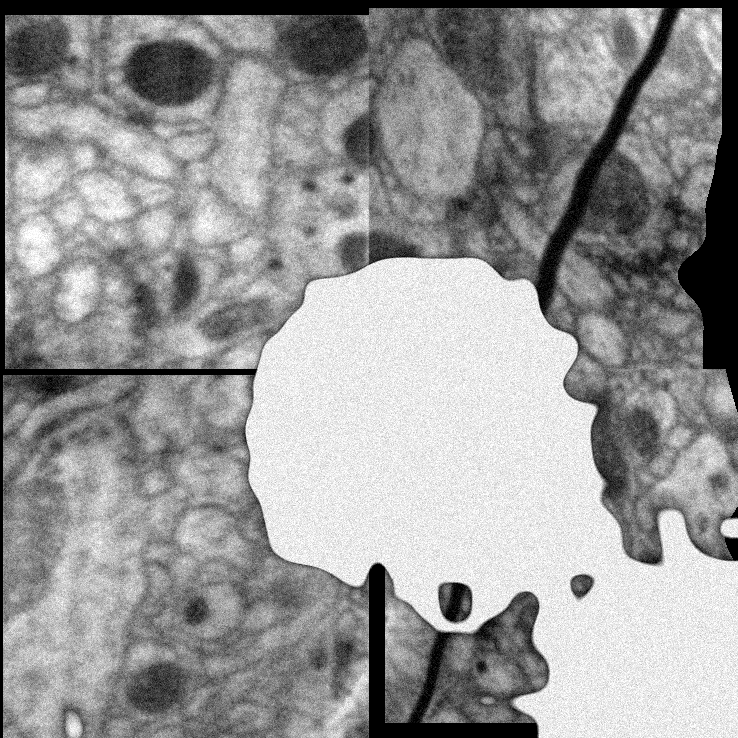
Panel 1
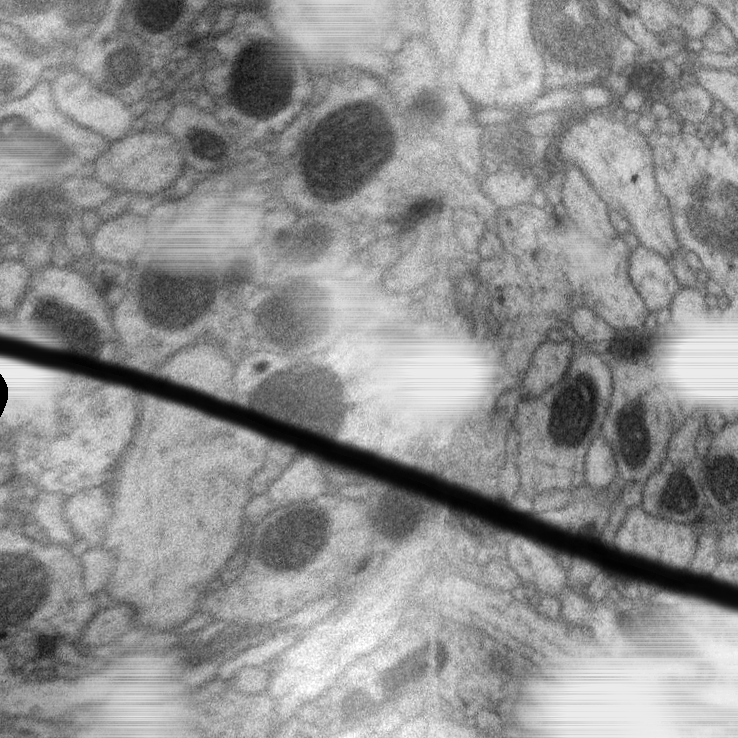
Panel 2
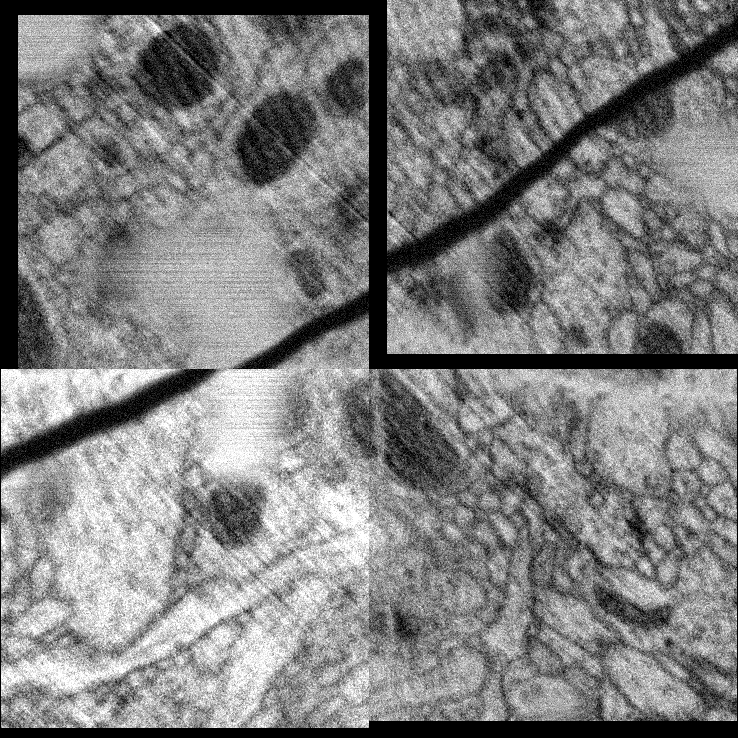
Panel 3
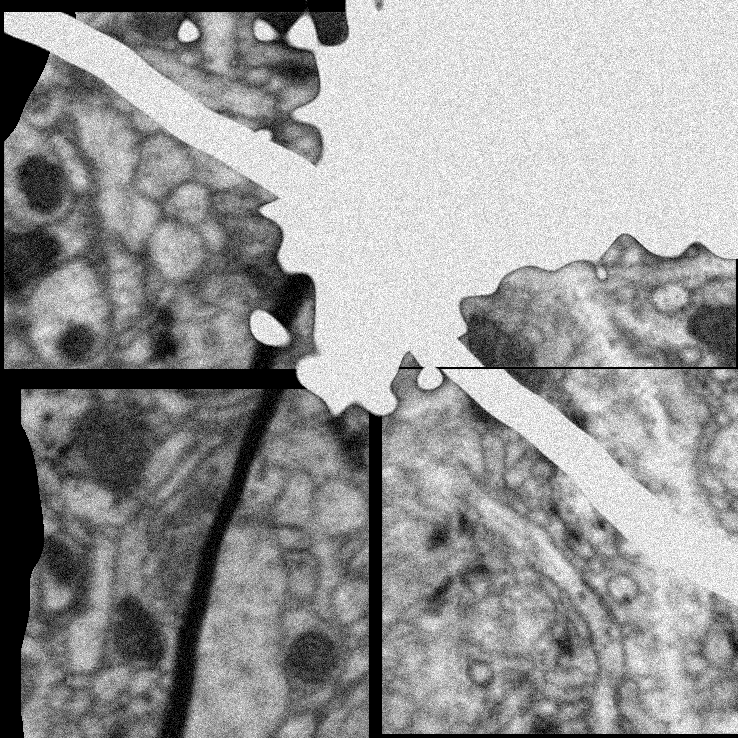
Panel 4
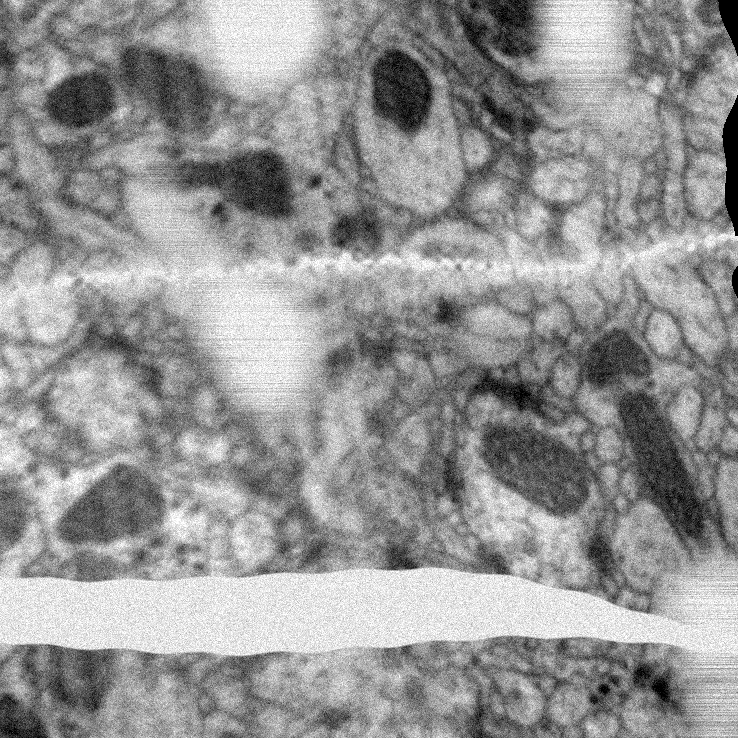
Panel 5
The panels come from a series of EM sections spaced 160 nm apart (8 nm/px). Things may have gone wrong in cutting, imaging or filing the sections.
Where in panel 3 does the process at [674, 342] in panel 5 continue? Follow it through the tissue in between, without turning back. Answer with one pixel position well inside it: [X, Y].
[626, 211]

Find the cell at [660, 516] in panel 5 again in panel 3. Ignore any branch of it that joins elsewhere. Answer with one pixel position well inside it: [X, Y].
[626, 445]

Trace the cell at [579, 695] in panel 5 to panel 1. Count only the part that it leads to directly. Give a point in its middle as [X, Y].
[499, 676]

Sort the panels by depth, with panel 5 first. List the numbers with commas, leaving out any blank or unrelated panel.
5, 4, 1, 3, 2

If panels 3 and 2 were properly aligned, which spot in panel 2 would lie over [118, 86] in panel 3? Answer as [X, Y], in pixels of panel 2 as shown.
[202, 94]

